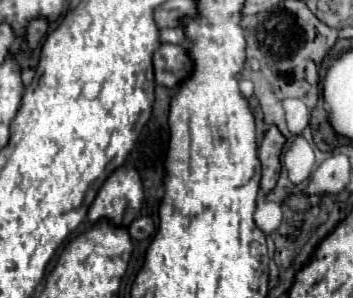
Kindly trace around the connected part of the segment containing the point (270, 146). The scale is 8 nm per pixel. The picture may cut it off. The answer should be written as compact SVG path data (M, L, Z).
M272 126L260 144L258 158L262 162L262 192L268 194L274 190L278 182L278 172L280 172L280 150L284 144L284 136L278 132L276 126Z

